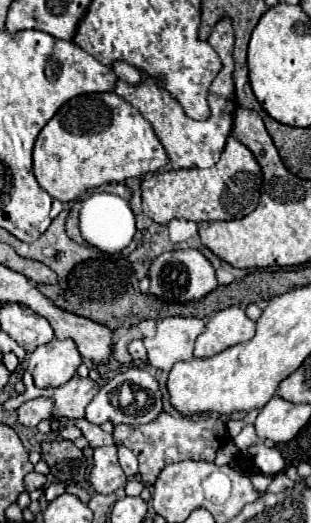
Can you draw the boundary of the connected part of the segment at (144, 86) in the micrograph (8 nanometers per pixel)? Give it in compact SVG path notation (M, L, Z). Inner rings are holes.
M228 17L222 19L220 23L216 23L216 27L212 29L208 41L216 49L220 59L224 61L224 67L220 69L220 73L212 81L210 95L208 95L208 103L210 103L212 115L206 121L192 121L190 117L186 117L186 113L182 111L178 101L172 99L168 91L162 91L156 85L154 79L146 79L136 87L132 87L132 85L128 85L124 81L116 83L116 95L126 99L130 105L134 105L142 113L142 117L154 127L156 137L160 139L160 143L164 145L164 149L168 153L172 169L192 169L192 167L212 167L212 165L216 165L220 155L222 155L222 149L226 145L226 139L228 139L228 135L232 131L232 113L234 113L234 107L236 107L234 81L232 81L232 71L234 71L234 61L232 61L234 31L232 31L232 23L230 23Z

